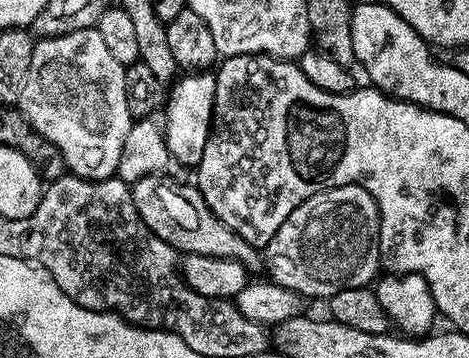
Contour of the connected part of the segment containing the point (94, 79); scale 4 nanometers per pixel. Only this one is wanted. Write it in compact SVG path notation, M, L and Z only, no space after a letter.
M97 27L59 37L44 37L34 46L28 83L24 83L17 108L21 109L28 123L48 139L48 143L56 143L60 155L64 155L67 170L75 177L103 181L118 172L120 151L124 151L124 139L128 139L132 124L128 98L124 95L125 74L125 68L108 51Z

